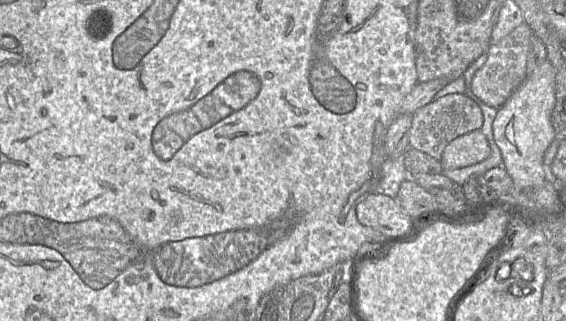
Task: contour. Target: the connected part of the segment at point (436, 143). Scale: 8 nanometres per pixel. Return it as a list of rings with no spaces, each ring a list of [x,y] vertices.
[[[449,94],[422,106],[413,114],[409,130],[410,147],[440,161],[445,147],[458,136],[479,130],[483,125],[480,107],[464,94]]]

